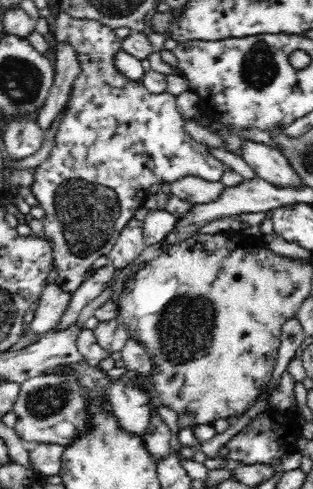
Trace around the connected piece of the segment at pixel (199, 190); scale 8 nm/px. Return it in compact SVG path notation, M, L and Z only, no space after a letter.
M187 176L170 183L170 194L192 205L200 205L217 200L225 187L221 181L209 182L197 176Z

